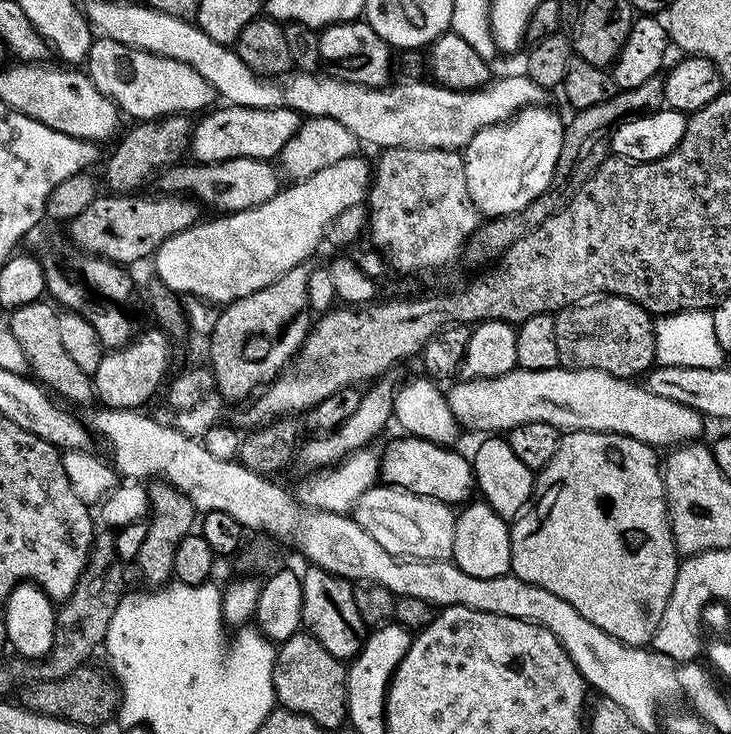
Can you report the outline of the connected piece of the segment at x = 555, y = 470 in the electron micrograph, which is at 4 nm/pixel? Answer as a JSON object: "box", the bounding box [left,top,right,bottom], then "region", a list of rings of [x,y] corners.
{"box":[509,432,678,646],"region":[[[564,432],[560,438],[560,445],[558,450],[554,450],[554,458],[550,458],[550,462],[542,469],[539,469],[538,475],[534,480],[534,499],[531,501],[530,507],[521,512],[519,516],[515,517],[510,524],[509,538],[510,554],[512,555],[511,574],[520,579],[524,579],[528,583],[533,583],[534,586],[544,587],[550,590],[551,593],[558,595],[559,598],[565,599],[570,606],[578,610],[583,618],[589,619],[590,622],[598,626],[599,630],[604,630],[606,634],[613,635],[624,644],[648,646],[652,643],[652,635],[658,630],[658,622],[662,622],[662,610],[670,607],[668,599],[672,596],[672,591],[678,585],[678,553],[676,551],[676,544],[672,540],[672,526],[668,523],[668,501],[664,499],[664,477],[662,475],[661,465],[658,463],[658,456],[656,460],[657,449],[651,444],[643,444],[640,440],[635,440],[629,436],[623,436],[617,432]]]}

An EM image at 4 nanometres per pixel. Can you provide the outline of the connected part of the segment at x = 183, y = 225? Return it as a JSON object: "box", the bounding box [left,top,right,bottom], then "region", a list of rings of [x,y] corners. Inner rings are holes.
{"box":[67,194,201,266],"region":[[[104,194],[97,195],[92,207],[82,210],[67,225],[71,243],[83,251],[112,260],[115,264],[133,266],[139,260],[155,257],[156,251],[174,234],[201,223],[201,205],[183,194]]]}

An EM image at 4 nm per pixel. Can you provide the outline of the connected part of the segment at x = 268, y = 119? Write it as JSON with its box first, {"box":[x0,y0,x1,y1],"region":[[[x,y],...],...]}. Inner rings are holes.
{"box":[190,107,302,164],"region":[[[213,107],[195,121],[190,141],[190,156],[193,161],[202,164],[217,164],[230,158],[271,161],[279,157],[286,142],[294,138],[302,123],[300,113],[289,108],[220,107],[224,108]]]}

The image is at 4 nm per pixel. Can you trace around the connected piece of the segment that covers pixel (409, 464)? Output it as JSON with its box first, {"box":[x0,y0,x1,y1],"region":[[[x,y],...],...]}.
{"box":[380,434,474,506],"region":[[[404,434],[401,437],[388,449],[383,449],[380,457],[380,480],[385,485],[405,488],[408,492],[453,506],[463,505],[472,496],[474,477],[472,461],[467,455],[455,452],[455,447],[435,444],[417,436]]]}

